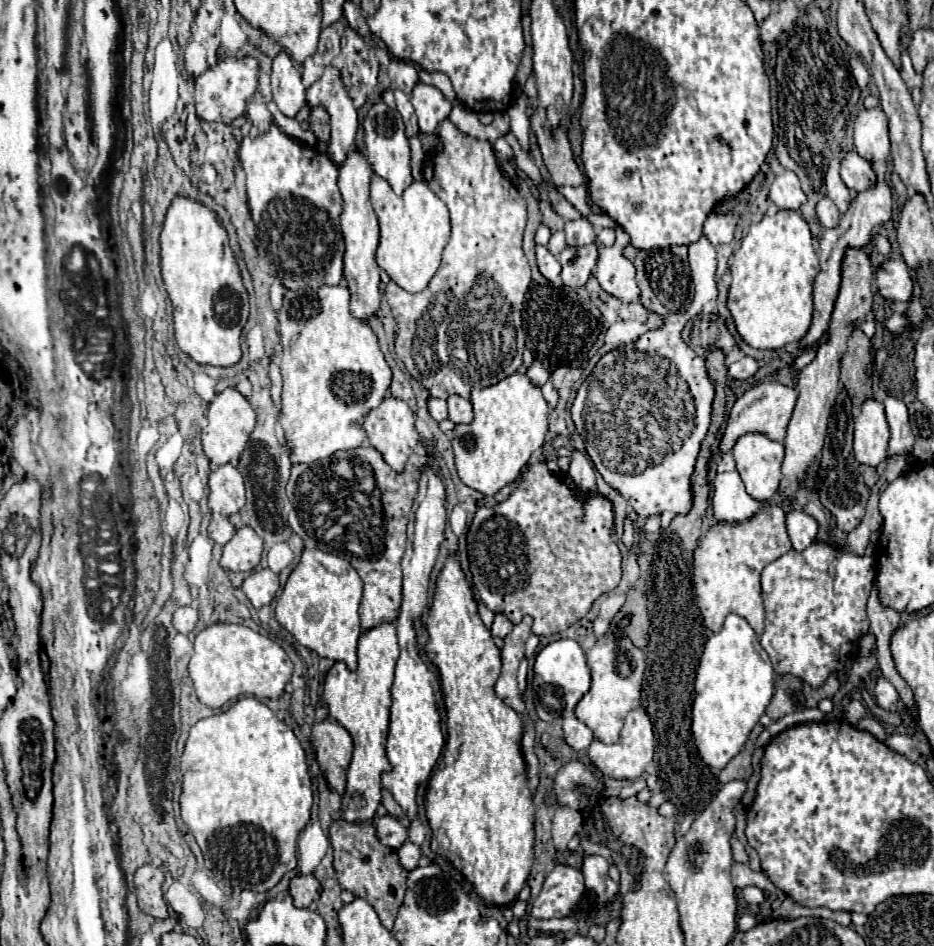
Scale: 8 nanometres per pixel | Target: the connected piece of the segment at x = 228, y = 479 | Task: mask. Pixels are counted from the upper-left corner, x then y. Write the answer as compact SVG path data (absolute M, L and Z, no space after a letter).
M230 463L214 467L208 475L208 507L230 517L244 507L244 501L244 477L240 471Z

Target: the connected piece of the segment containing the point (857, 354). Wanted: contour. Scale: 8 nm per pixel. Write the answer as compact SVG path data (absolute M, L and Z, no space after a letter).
M860 327L854 329L854 333L848 339L848 351L842 359L842 375L840 381L844 385L844 389L848 391L850 399L852 399L852 411L854 415L860 411L860 403L864 403L864 399L868 399L868 395L872 395L872 353L870 353L870 339L860 331Z

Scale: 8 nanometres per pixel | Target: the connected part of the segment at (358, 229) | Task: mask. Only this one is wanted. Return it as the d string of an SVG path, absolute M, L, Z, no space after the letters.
M350 153L346 163L340 167L338 187L344 197L342 211L342 237L346 243L344 253L344 279L352 293L350 311L356 319L370 321L380 309L380 269L376 265L376 249L378 249L378 221L370 203L370 179L372 167L360 153Z

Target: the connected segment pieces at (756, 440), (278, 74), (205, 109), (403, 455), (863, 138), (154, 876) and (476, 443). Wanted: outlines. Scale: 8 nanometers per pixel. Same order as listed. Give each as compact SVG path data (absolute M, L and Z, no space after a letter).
M744 435L734 445L736 471L740 473L740 479L744 481L746 493L760 503L766 503L776 495L782 479L782 473L780 473L782 459L784 459L784 445L770 441L766 435Z
M280 51L274 57L272 65L272 93L278 109L286 117L294 117L306 103L306 87L302 85L300 71L294 67L292 59L286 51Z
M220 57L216 65L212 65L206 73L200 73L196 77L196 113L198 117L206 121L222 121L232 123L236 117L244 115L248 101L258 89L258 75L260 75L260 63L254 57Z
M388 397L384 399L376 409L372 409L364 421L364 429L366 429L366 435L372 443L372 447L382 455L382 459L394 469L394 471L402 471L408 457L418 449L420 445L420 439L418 439L418 433L414 431L414 413L412 409L402 401L402 399L394 399L394 397Z
M880 107L862 109L854 119L856 153L872 163L886 161L890 155L888 121Z
M142 865L134 873L138 907L156 919L168 917L166 903L162 899L162 883L164 883L164 873L158 867Z
M516 371L508 379L486 387L472 389L474 419L468 425L454 427L454 457L460 479L484 495L496 495L504 485L512 483L530 455L544 445L548 431L548 403L538 385L526 373Z

